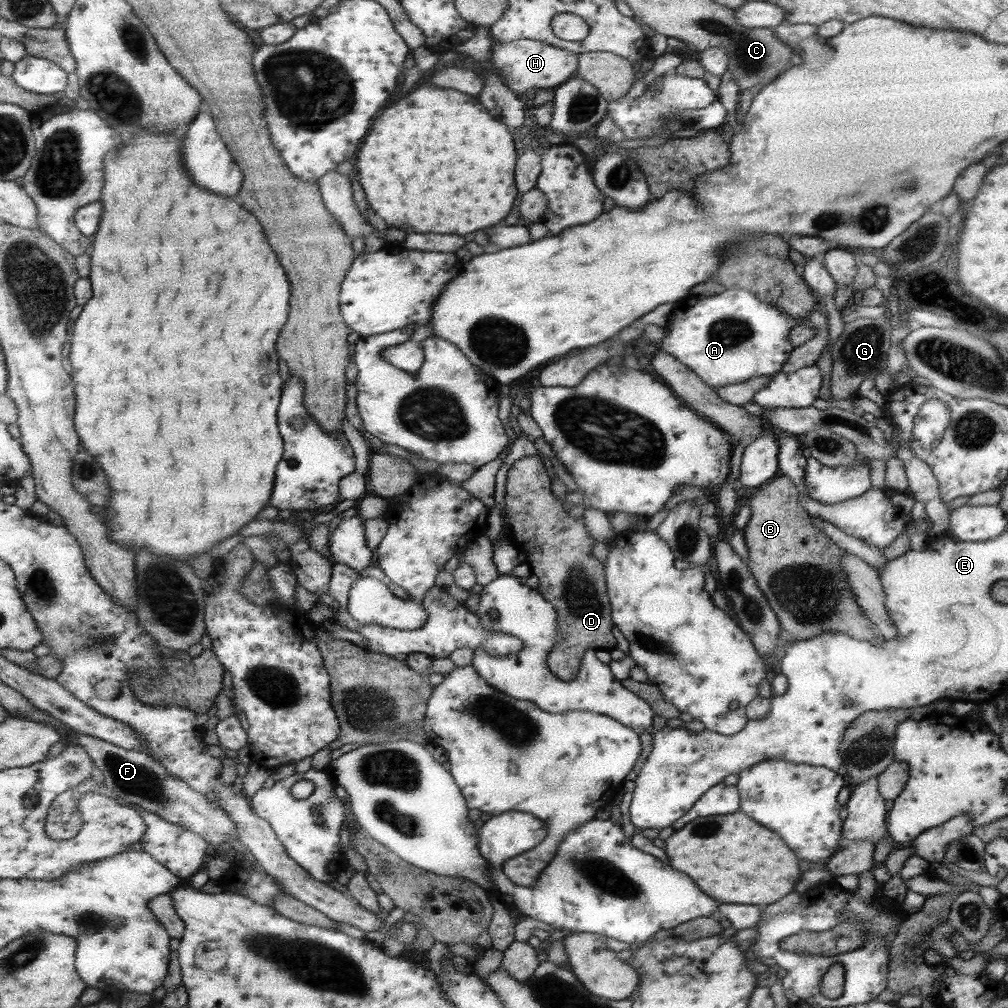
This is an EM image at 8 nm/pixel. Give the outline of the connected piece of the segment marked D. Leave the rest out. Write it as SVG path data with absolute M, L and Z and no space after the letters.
M538 453L538 455L530 455L527 457L522 457L518 461L516 461L512 468L508 471L507 474L507 494L506 494L506 512L507 517L510 520L510 531L511 537L516 542L516 545L520 548L525 561L528 562L530 567L532 568L532 574L538 576L540 578L539 583L539 591L544 593L546 599L552 601L558 613L560 614L560 642L558 642L558 646L556 646L556 650L554 652L550 652L549 663L550 668L553 669L555 673L563 678L564 680L571 681L579 677L580 670L582 670L582 666L584 664L585 654L588 652L590 648L597 649L607 649L612 650L618 648L618 638L614 636L614 619L613 619L613 604L612 600L610 600L609 596L609 584L608 584L608 574L606 572L605 563L600 562L594 553L592 552L592 548L594 548L594 544L598 542L592 534L590 534L590 528L588 528L588 524L586 524L584 518L581 520L576 520L570 517L569 511L566 511L564 508L564 501L560 500L560 498L556 498L554 496L554 492L552 491L552 478L550 478L550 474L548 474L548 470L546 469L546 462L544 462L544 458L542 455Z

